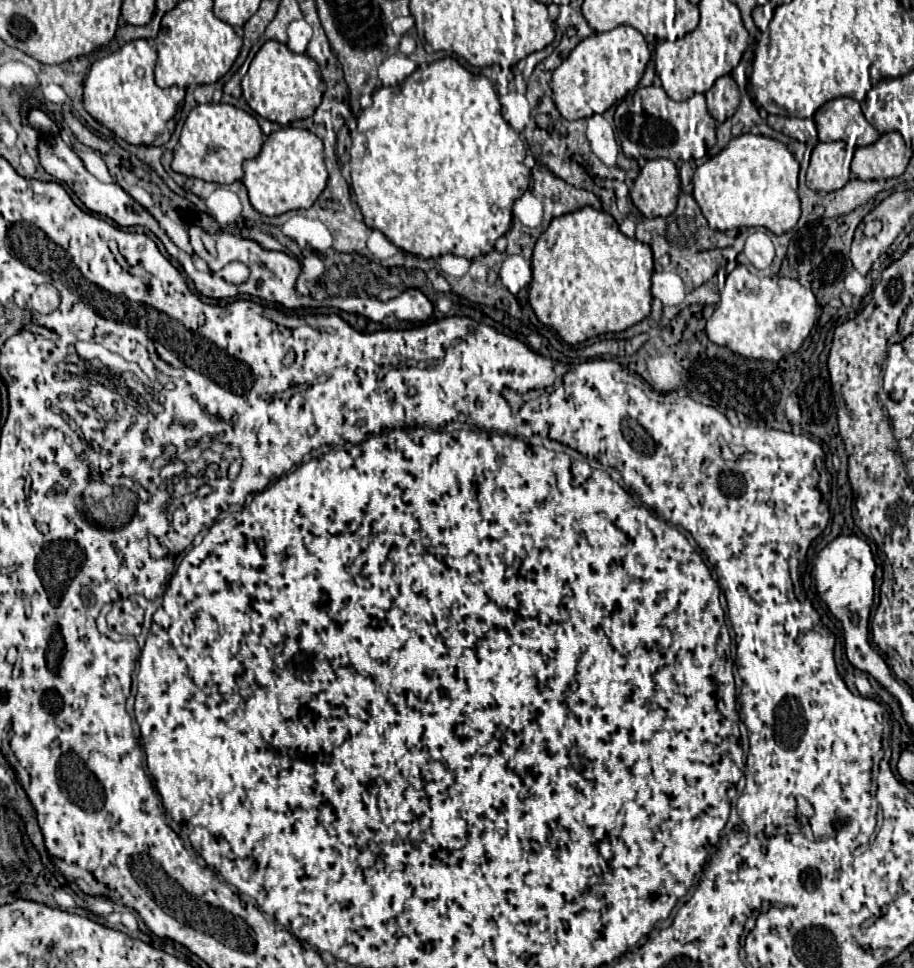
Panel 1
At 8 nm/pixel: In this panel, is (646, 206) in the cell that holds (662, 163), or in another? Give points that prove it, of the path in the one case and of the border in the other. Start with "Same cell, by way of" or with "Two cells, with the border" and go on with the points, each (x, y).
Same cell, by way of (658, 167), (654, 204)

